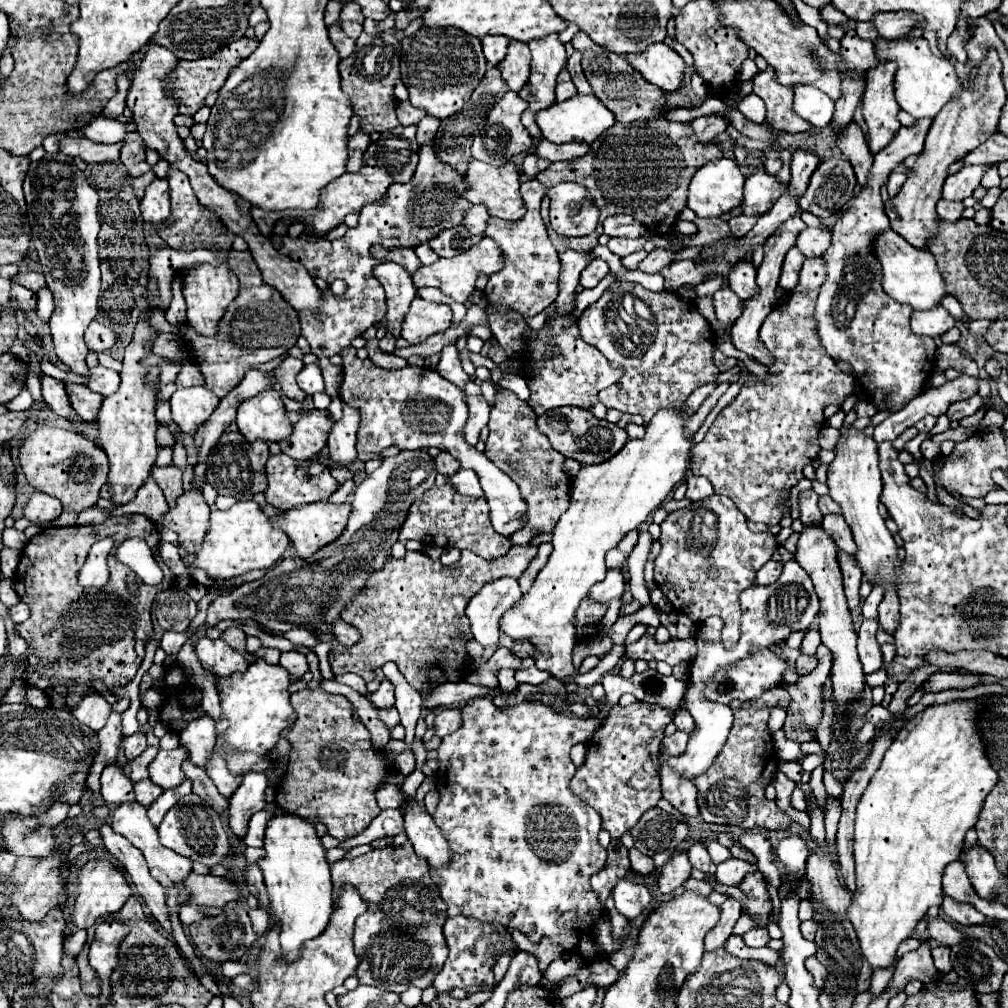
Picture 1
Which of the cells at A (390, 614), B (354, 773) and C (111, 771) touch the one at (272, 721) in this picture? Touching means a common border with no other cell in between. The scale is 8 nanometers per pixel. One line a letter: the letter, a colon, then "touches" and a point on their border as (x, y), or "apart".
A: apart
B: touches (293, 714)
C: apart

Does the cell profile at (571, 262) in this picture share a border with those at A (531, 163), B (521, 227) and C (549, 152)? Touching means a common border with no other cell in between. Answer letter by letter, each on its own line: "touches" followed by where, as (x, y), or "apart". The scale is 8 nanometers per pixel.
A: apart
B: touches (558, 276)
C: apart

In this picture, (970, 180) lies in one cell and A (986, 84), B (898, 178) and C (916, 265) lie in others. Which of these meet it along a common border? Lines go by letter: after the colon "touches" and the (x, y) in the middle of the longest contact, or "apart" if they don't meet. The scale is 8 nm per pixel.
A: touches (942, 185)
B: apart
C: apart

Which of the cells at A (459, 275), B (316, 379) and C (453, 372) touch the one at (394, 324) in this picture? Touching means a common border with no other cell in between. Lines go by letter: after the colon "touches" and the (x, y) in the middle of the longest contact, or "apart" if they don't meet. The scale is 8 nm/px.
A: touches (412, 282)
B: apart
C: apart

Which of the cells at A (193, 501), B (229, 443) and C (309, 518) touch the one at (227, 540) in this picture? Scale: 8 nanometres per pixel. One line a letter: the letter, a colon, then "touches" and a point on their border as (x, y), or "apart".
A: touches (204, 535)
B: touches (244, 500)
C: touches (279, 529)

